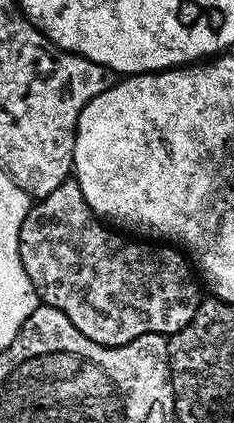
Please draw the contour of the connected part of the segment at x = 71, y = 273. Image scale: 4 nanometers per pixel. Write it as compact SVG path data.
M70 180L59 184L59 188L55 188L55 192L51 192L36 204L30 205L29 215L23 220L23 228L21 229L19 256L23 260L23 268L27 268L27 276L31 280L31 284L37 289L38 299L44 305L63 312L63 316L67 316L67 320L71 320L71 324L75 324L75 328L79 328L79 332L83 332L83 336L87 336L87 340L95 340L95 344L103 344L104 346L125 346L131 340L135 340L139 336L147 336L148 334L171 336L183 329L201 307L203 295L201 295L202 287L199 285L198 275L195 273L190 259L180 249L174 248L169 244L154 244L149 240L132 242L129 238L132 237L110 228L102 219L98 218L96 212L87 204L87 200L83 200L83 188L79 188L76 180Z

